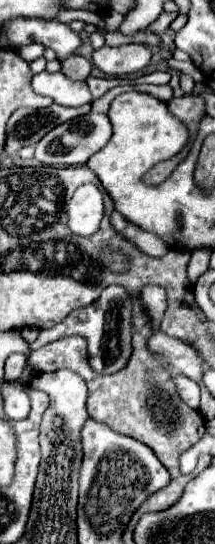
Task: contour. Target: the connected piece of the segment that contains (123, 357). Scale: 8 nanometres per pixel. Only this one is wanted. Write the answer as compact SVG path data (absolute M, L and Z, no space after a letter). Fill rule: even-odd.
M109 285L103 289L101 297L91 305L75 309L73 313L69 313L69 317L65 317L61 323L57 323L51 329L41 329L39 337L29 345L29 349L39 349L61 337L81 335L89 343L89 363L93 365L93 369L97 373L113 374L127 364L132 354L132 309L133 303L129 299L129 293L123 287ZM111 353L116 354L112 356Z

